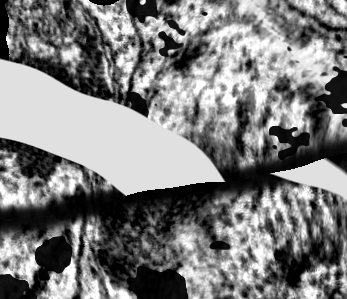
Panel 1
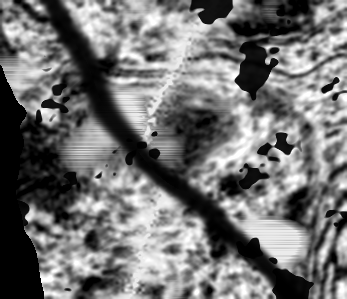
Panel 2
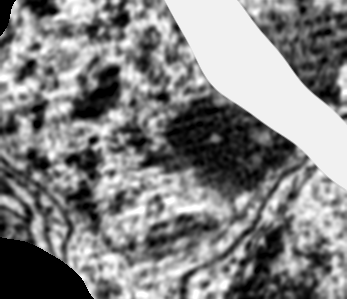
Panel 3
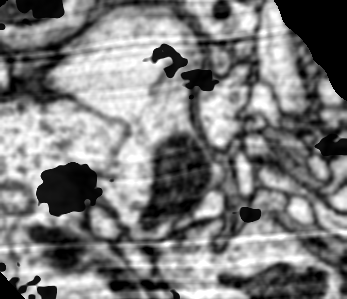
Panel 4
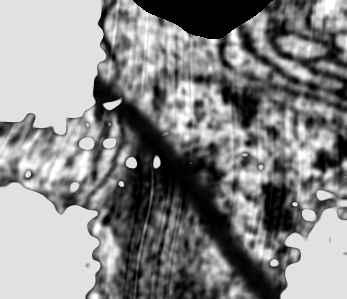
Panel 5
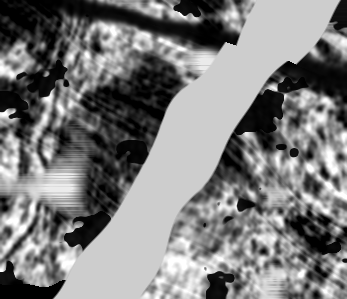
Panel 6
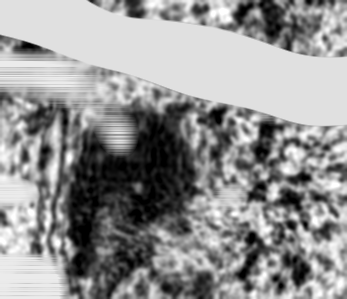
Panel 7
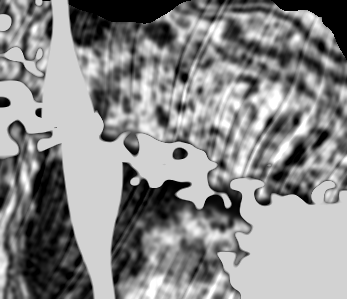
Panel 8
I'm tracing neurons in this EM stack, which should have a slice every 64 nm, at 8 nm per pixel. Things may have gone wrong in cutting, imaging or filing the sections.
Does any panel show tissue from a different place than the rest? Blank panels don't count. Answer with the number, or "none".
4

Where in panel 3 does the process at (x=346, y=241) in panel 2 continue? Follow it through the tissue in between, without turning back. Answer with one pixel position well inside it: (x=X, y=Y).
(x=11, y=202)

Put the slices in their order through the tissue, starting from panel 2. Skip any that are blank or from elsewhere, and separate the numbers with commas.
2, 5, 3, 7, 1, 8, 6

